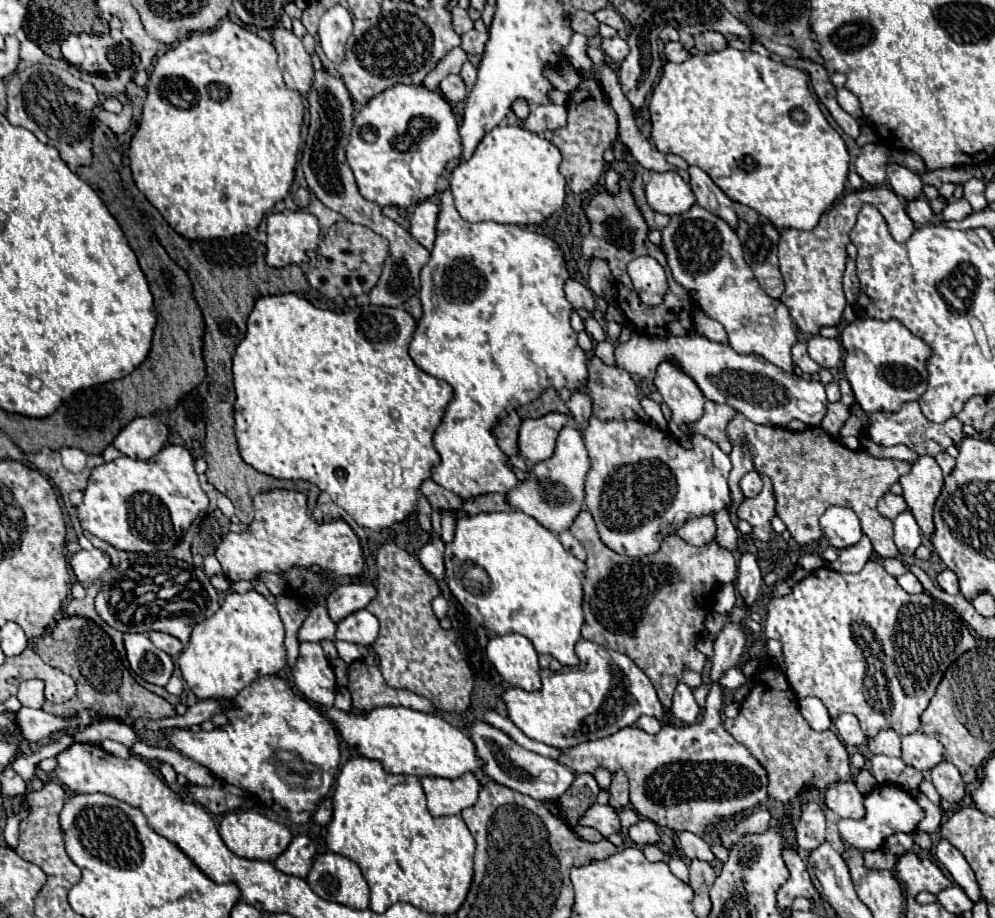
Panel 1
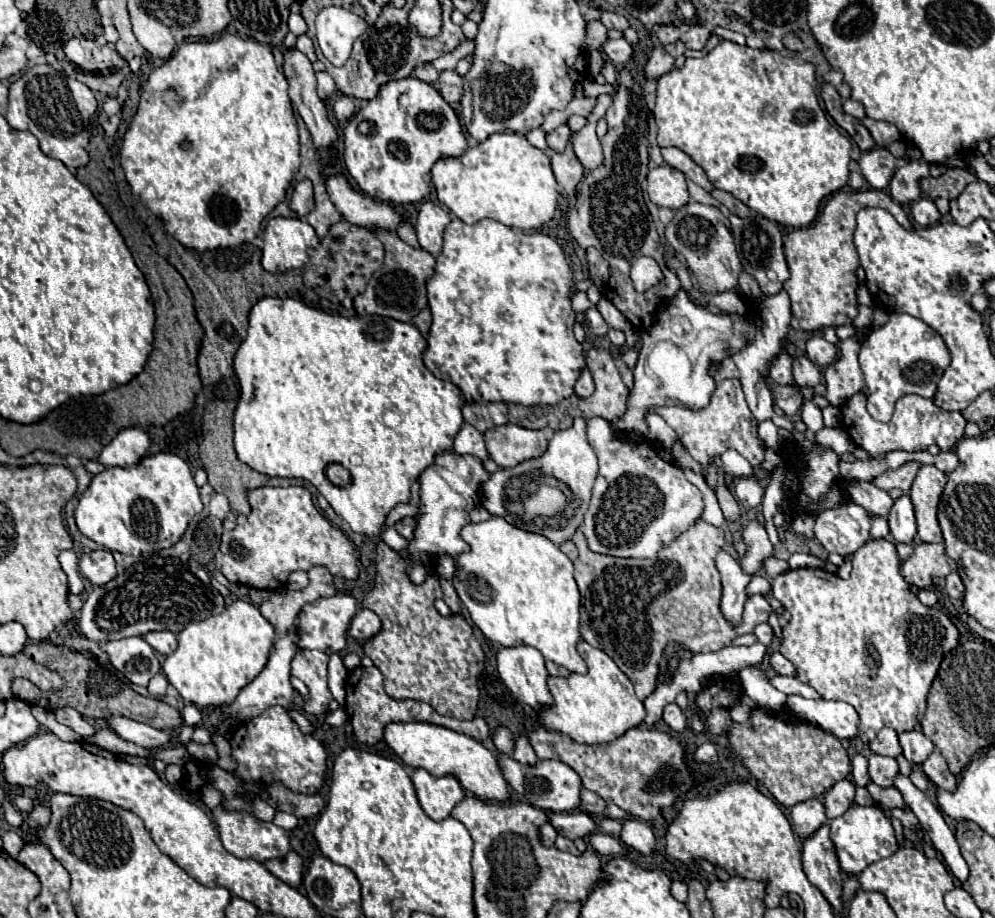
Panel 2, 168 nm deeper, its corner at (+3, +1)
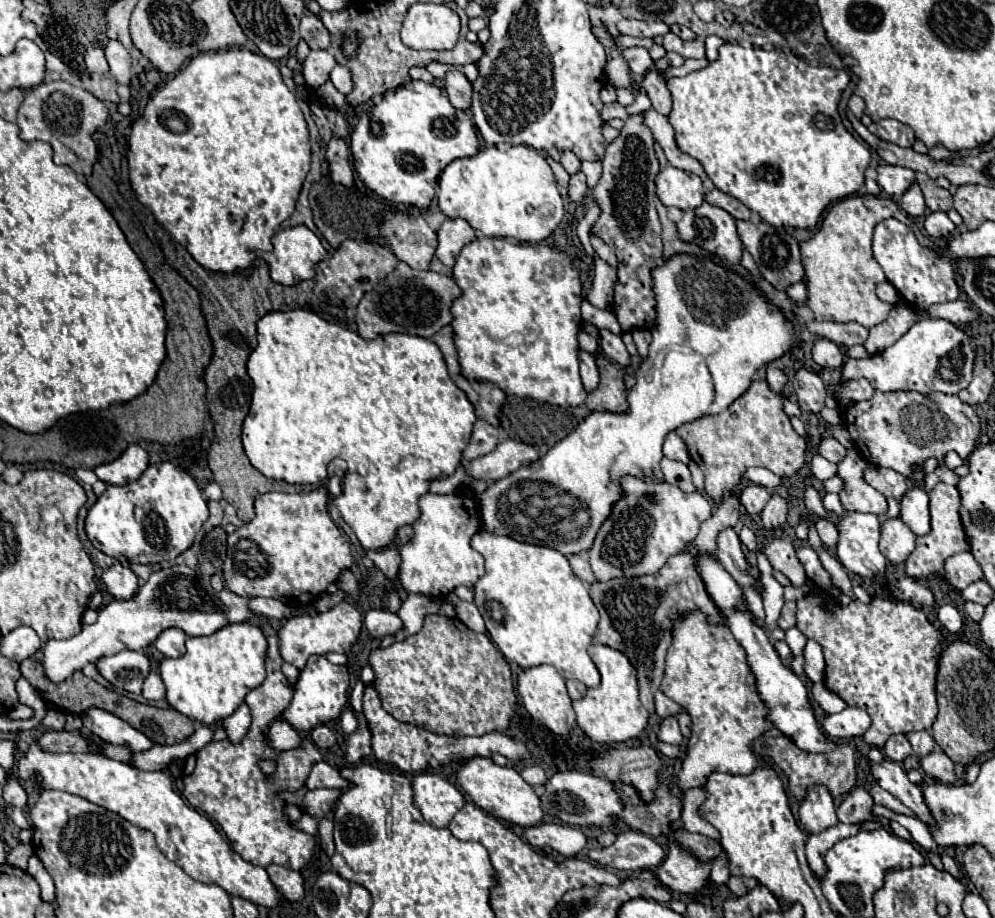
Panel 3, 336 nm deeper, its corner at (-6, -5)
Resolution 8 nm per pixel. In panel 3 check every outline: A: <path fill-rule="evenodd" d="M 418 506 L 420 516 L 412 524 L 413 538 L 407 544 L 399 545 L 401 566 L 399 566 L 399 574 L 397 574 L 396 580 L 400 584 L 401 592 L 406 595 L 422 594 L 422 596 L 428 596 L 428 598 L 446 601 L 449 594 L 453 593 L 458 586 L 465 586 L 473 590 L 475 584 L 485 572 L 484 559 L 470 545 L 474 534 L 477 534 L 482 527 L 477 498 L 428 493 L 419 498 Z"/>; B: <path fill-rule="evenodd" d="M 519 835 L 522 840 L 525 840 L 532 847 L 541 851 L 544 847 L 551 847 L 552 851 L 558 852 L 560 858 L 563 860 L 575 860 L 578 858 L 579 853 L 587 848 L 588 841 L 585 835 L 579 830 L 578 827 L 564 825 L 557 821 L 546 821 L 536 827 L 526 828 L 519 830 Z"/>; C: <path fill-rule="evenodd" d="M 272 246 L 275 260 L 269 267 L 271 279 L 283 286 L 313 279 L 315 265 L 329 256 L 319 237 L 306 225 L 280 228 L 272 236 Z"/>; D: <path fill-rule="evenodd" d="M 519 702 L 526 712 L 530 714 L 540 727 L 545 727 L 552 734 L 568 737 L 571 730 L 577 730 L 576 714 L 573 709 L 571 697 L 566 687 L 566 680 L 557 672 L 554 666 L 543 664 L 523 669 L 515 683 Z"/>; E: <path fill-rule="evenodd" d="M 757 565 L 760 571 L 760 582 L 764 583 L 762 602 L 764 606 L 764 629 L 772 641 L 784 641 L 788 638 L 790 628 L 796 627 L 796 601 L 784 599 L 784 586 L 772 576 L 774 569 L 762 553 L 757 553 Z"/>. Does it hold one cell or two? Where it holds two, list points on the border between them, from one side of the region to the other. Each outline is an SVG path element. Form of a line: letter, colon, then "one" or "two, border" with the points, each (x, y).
A: one
B: one
C: one
D: one
E: two, border (786, 601), (780, 609), (778, 624), (787, 632)

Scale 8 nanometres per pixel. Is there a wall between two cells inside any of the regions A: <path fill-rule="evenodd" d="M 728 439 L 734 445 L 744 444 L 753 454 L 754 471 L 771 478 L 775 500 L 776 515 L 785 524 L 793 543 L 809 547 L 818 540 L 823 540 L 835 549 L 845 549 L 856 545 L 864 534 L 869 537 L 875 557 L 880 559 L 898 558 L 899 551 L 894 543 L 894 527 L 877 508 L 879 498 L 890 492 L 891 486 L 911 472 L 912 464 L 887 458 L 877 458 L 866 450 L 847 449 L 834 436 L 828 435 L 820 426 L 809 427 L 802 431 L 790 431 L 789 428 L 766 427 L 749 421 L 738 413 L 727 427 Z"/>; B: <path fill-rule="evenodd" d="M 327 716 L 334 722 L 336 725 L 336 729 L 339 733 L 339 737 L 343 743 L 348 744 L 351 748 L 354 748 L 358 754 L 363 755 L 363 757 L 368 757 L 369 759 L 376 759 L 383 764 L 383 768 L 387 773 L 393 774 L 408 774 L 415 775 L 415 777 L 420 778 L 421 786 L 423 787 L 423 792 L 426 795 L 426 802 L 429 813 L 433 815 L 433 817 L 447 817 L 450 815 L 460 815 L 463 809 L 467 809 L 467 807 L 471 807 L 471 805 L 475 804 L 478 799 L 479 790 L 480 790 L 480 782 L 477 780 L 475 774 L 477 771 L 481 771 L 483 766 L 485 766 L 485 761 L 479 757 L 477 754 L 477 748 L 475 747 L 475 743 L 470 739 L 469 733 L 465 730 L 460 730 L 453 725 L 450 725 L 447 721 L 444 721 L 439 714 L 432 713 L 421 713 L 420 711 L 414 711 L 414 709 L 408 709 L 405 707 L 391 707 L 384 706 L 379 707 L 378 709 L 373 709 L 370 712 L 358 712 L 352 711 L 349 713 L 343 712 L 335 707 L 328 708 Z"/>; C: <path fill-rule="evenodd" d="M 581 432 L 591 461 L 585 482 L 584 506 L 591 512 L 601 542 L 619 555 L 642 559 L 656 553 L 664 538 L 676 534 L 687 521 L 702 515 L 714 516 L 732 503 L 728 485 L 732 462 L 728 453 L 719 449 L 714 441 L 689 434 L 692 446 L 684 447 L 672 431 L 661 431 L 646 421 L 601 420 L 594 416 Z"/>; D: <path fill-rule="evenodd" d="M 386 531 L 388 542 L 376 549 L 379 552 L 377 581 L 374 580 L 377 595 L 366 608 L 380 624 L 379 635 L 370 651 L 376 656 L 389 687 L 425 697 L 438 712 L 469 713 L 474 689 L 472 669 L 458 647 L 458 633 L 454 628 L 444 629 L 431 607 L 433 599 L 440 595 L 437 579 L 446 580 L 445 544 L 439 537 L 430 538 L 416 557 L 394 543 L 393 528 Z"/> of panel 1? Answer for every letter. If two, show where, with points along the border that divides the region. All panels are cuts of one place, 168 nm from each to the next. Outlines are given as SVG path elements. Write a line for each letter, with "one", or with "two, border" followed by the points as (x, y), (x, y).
A: two, border (864, 533), (858, 518), (850, 508), (834, 505), (819, 518), (823, 539)
B: two, border (474, 774), (470, 771), (465, 772), (452, 779), (428, 775), (420, 778)
C: one
D: two, border (417, 557), (420, 564), (436, 580)

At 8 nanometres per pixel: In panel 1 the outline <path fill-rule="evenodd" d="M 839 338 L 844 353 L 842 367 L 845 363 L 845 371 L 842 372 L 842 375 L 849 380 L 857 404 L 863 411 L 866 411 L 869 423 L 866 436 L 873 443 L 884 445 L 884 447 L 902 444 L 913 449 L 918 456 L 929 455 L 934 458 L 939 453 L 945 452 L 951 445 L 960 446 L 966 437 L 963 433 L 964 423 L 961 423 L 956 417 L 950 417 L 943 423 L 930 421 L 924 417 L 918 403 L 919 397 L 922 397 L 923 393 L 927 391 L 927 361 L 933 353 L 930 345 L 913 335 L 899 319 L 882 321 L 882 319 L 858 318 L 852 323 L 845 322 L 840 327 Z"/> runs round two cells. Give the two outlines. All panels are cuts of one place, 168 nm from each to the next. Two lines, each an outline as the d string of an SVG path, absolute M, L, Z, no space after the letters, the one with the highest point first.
M863 319L845 322L840 327L843 348L842 367L851 384L855 400L866 414L877 411L896 412L907 401L916 401L927 391L927 361L933 349L913 335L899 319Z
M907 401L896 412L877 411L867 414L869 426L867 434L869 439L876 445L891 447L893 445L905 445L913 449L918 456L929 455L936 458L939 453L945 452L951 445L960 446L965 433L963 433L963 424L956 417L950 417L943 423L935 423L924 417L922 409L916 401Z

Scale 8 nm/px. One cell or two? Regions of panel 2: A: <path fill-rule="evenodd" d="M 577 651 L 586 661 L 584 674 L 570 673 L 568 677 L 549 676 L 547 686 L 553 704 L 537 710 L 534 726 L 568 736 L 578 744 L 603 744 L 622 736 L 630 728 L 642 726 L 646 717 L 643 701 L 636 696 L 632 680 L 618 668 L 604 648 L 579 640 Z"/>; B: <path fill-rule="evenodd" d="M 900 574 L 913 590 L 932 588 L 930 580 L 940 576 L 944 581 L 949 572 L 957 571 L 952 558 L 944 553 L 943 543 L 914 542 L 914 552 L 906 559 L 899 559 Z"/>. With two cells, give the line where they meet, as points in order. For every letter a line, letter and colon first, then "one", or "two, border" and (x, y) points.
A: one
B: one

